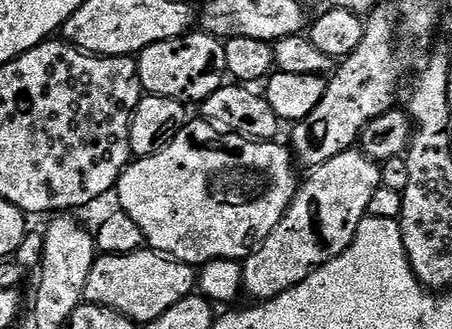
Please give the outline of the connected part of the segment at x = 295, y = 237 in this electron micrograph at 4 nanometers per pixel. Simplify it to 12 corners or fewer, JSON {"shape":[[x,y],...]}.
{"shape":[[349,150],[307,173],[243,261],[278,298],[354,242],[380,164]]}

